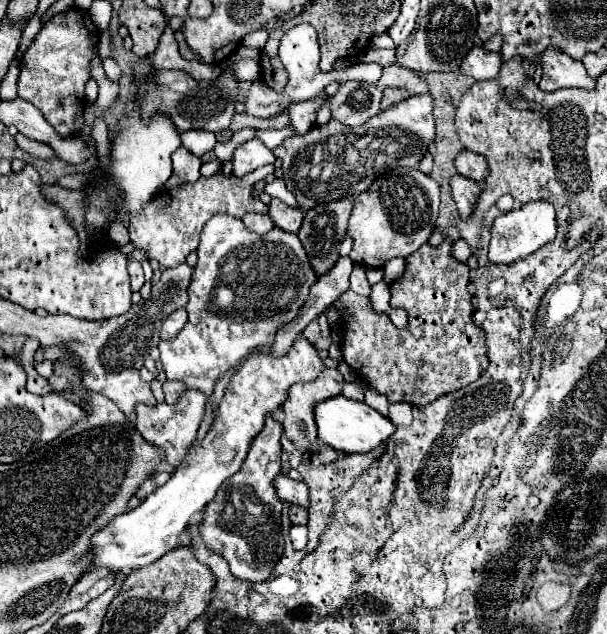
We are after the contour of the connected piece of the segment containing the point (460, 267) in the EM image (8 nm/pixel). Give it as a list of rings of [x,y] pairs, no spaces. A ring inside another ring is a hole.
[[[444,240],[440,246],[424,244],[418,252],[408,256],[404,276],[390,284],[390,306],[404,308],[408,314],[408,326],[404,330],[396,328],[386,314],[376,314],[370,308],[370,300],[354,294],[352,290],[344,292],[334,306],[340,310],[342,306],[350,310],[350,318],[344,320],[344,362],[348,366],[358,366],[360,378],[384,394],[388,402],[408,402],[412,406],[428,406],[436,398],[444,394],[452,394],[472,382],[476,382],[484,370],[488,368],[486,354],[486,334],[480,326],[474,324],[474,308],[472,294],[468,292],[470,284],[470,268],[466,262],[460,262],[452,254],[454,240]]]

